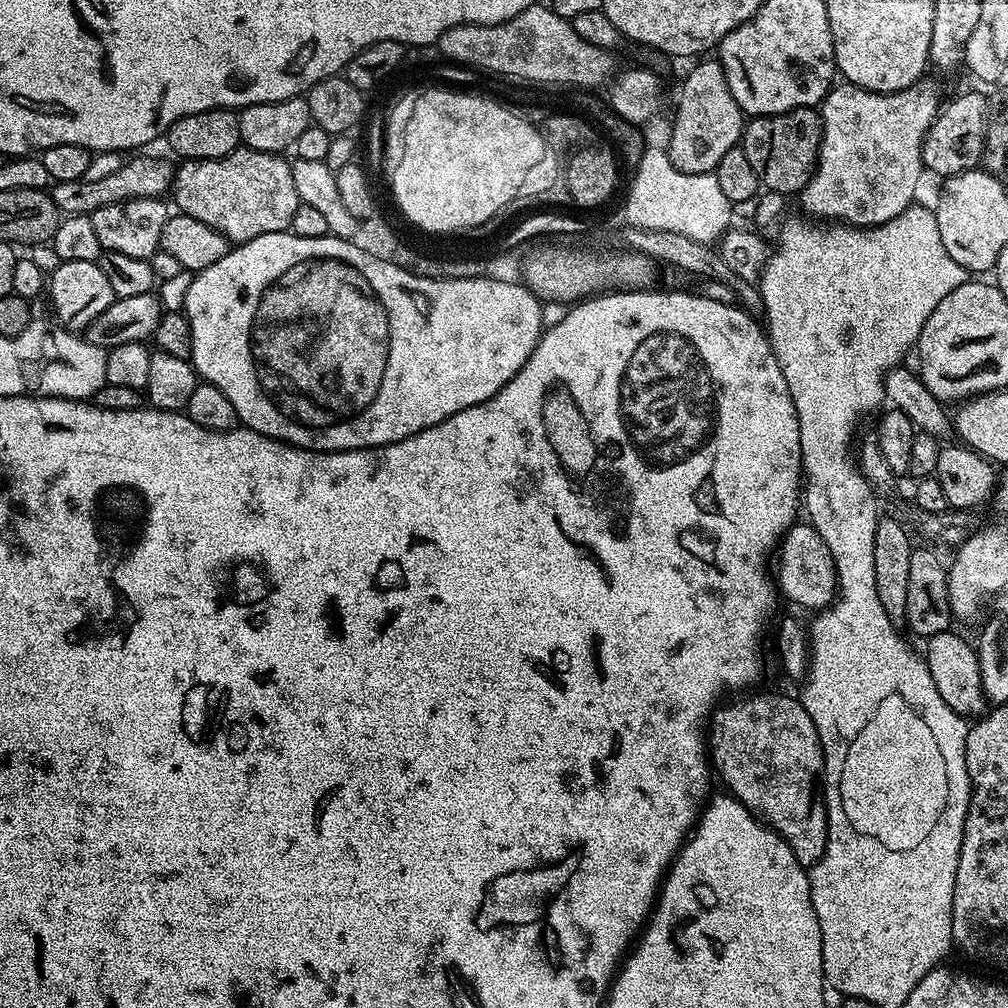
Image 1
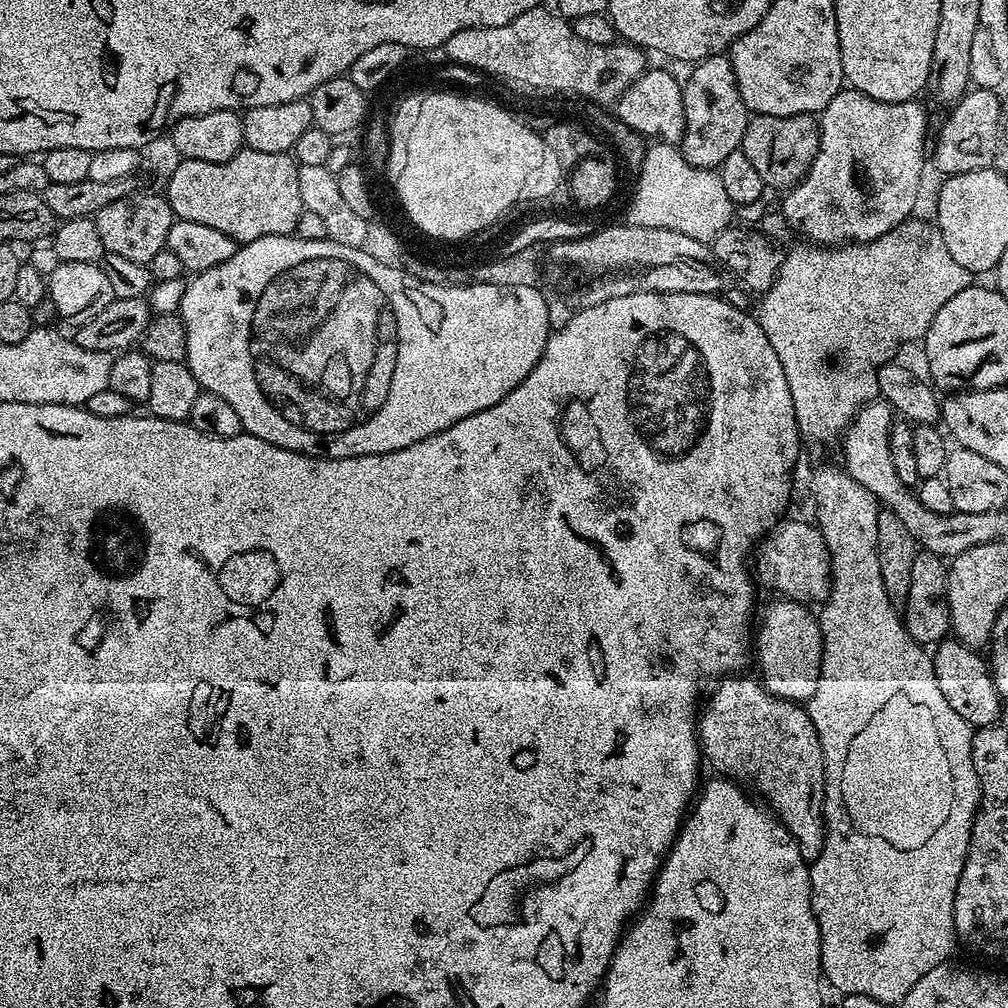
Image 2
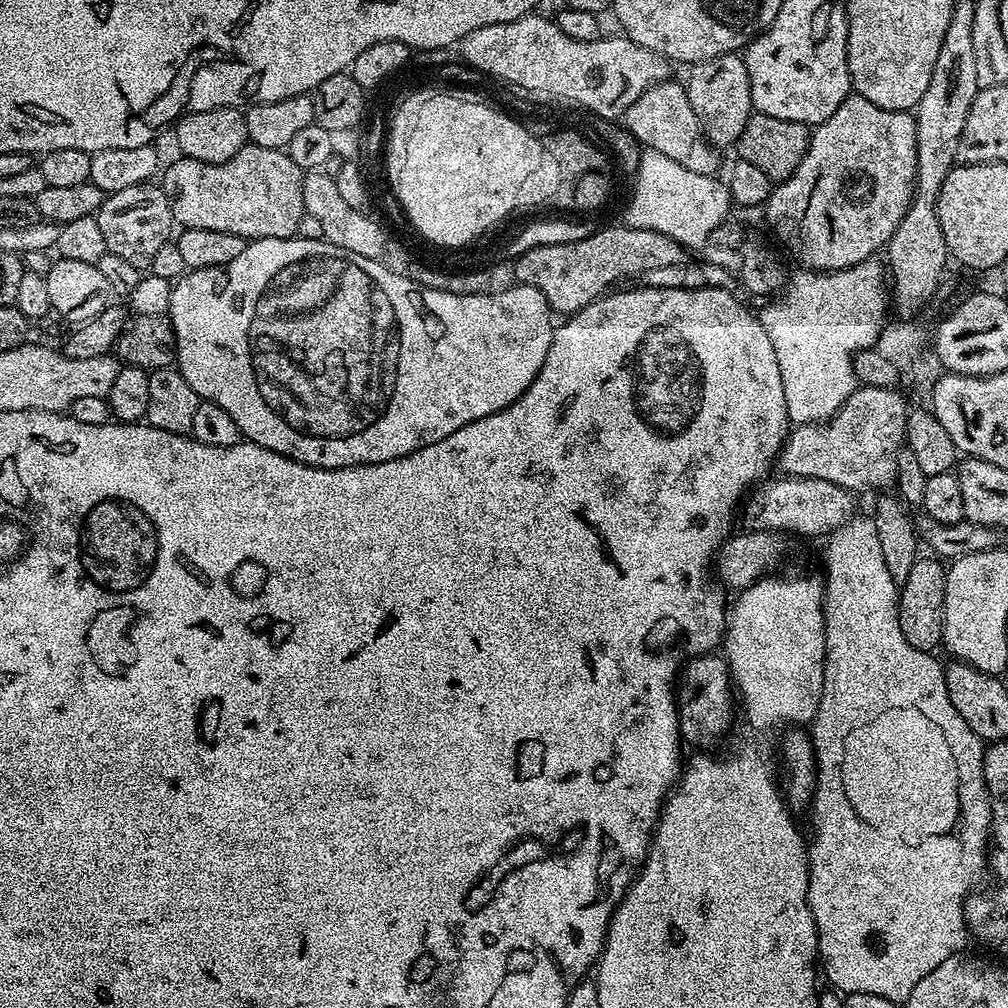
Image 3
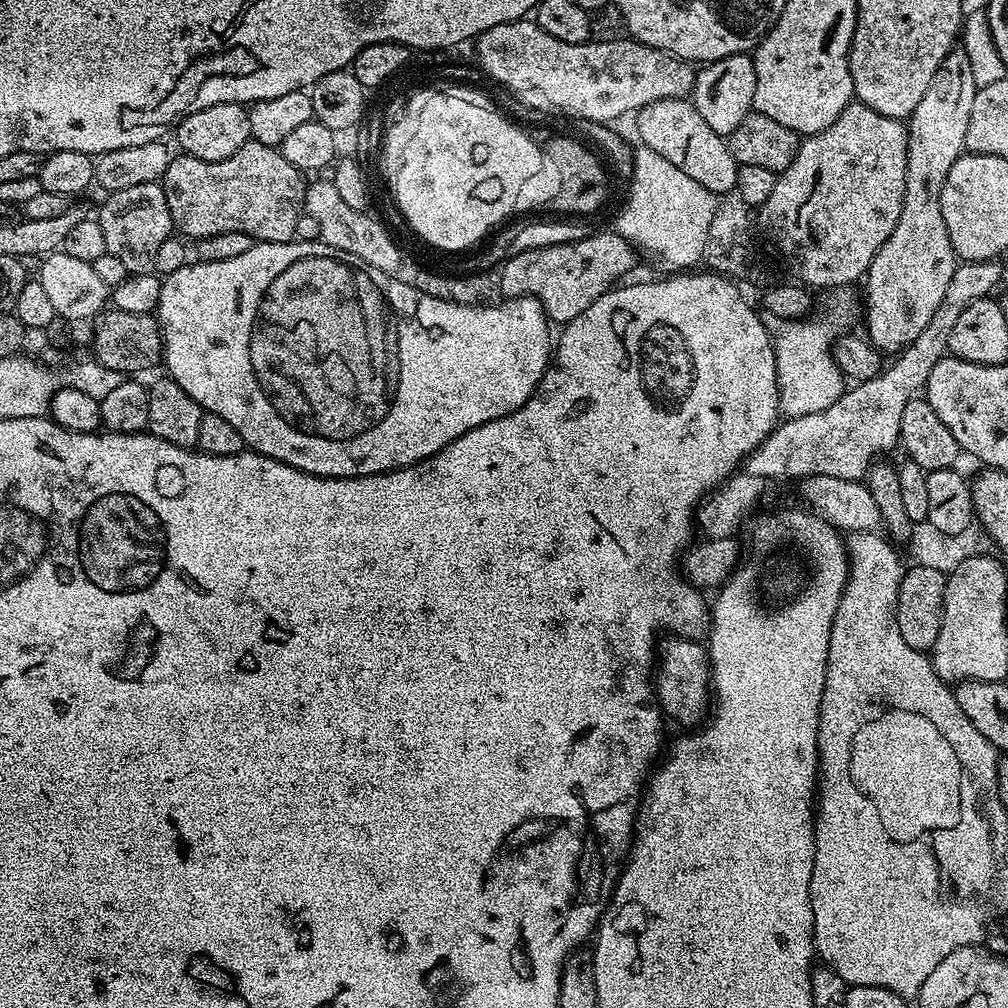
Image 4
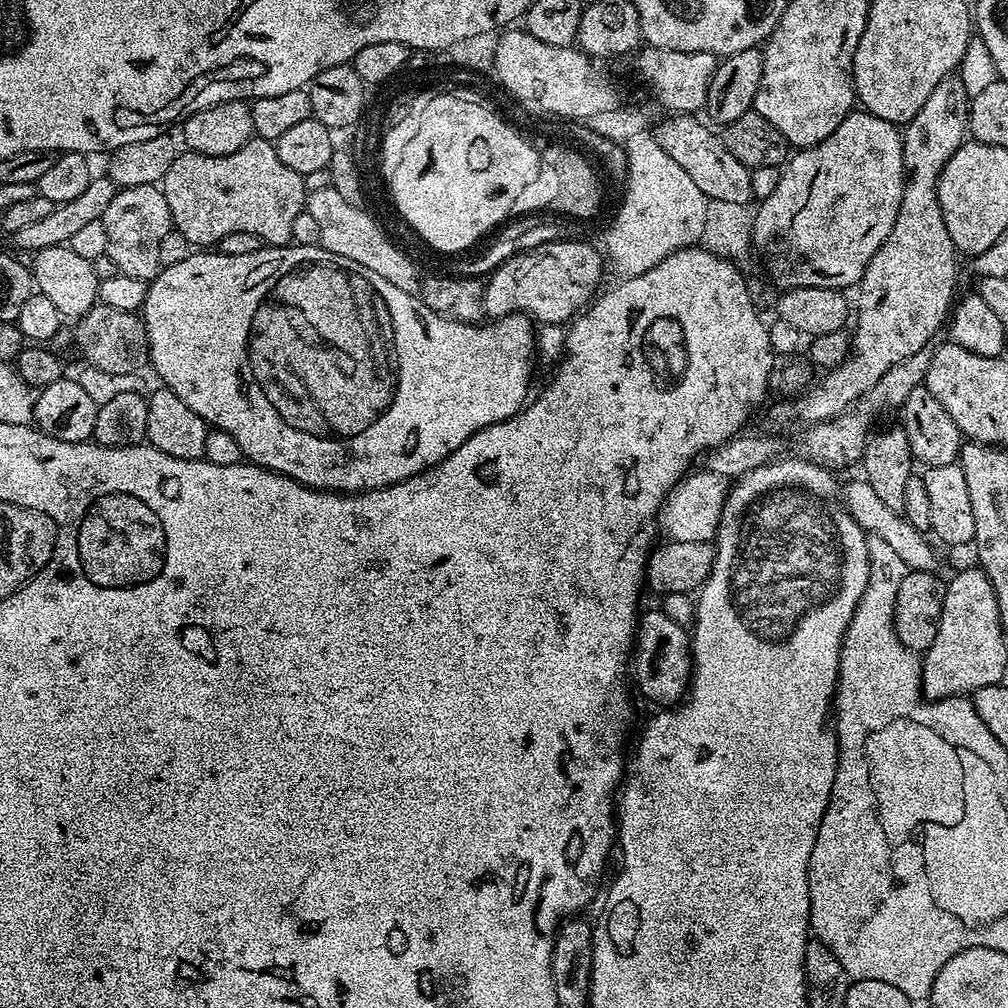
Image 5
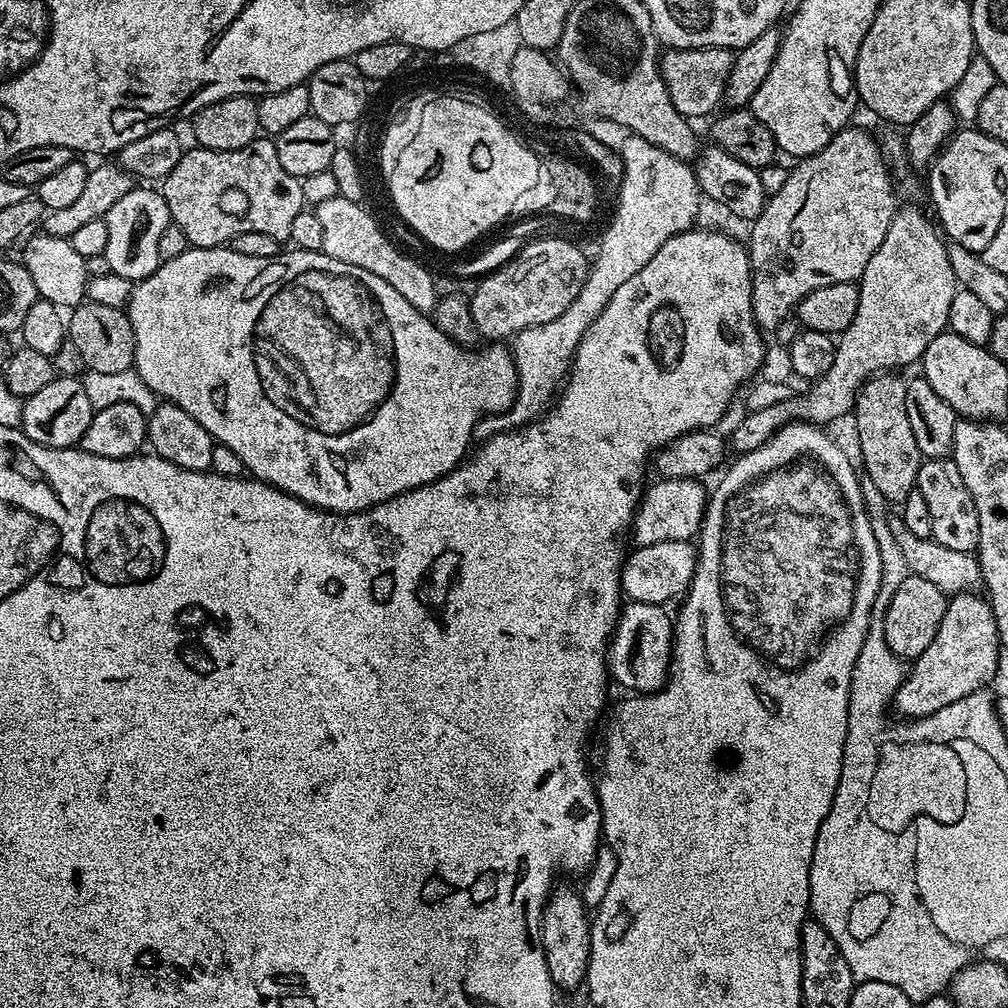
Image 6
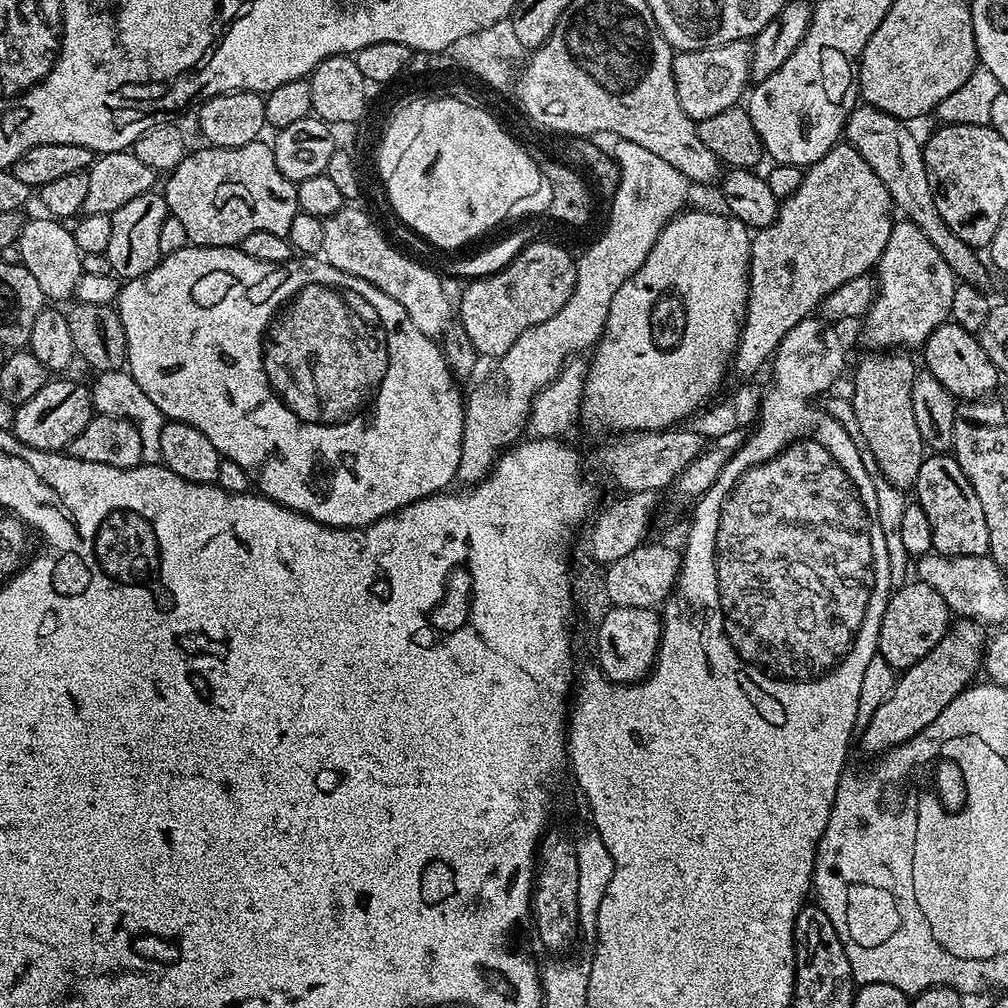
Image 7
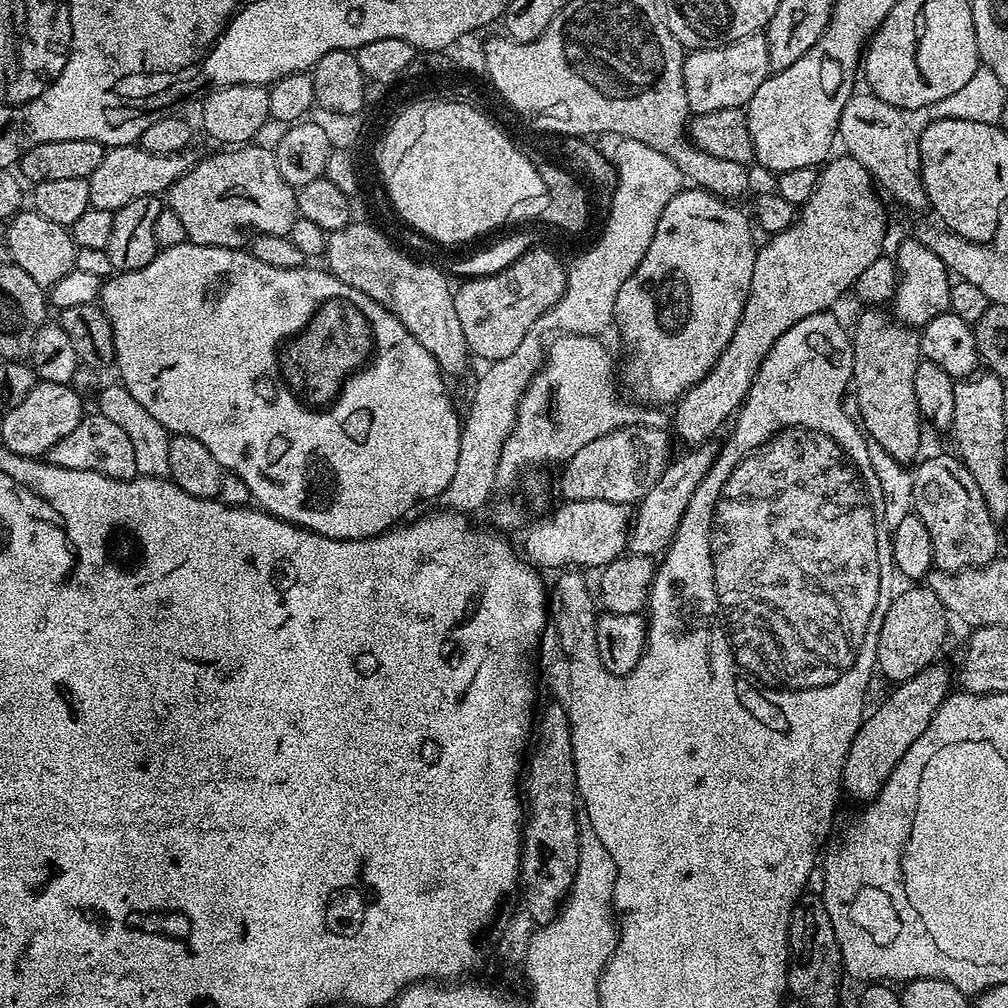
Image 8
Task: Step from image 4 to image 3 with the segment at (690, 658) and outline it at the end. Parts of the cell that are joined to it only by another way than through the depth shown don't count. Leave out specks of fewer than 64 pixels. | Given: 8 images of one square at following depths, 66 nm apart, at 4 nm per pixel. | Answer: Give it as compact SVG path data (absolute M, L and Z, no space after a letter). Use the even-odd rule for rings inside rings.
M720 654L691 657L679 673L675 694L683 743L693 744L696 750L712 750L708 748L714 747L727 734L728 727L732 724L734 685L727 659Z

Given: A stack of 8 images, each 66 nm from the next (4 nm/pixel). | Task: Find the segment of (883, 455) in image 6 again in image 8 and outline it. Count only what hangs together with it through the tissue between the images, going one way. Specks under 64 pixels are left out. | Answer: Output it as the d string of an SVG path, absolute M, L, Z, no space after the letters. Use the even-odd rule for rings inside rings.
M868 306L863 311L856 320L856 329L850 332L851 387L854 392L856 388L856 408L860 411L858 420L875 447L908 466L921 455L922 417L914 398L914 370L918 370L922 359L920 334L915 327L901 324L895 315L889 314L883 307Z

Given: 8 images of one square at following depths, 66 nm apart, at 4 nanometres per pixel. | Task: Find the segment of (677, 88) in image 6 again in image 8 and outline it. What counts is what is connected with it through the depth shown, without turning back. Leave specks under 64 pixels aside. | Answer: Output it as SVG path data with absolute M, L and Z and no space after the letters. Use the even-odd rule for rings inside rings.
M762 34L738 38L721 48L697 48L684 57L684 85L689 113L744 108L770 75L770 50Z

